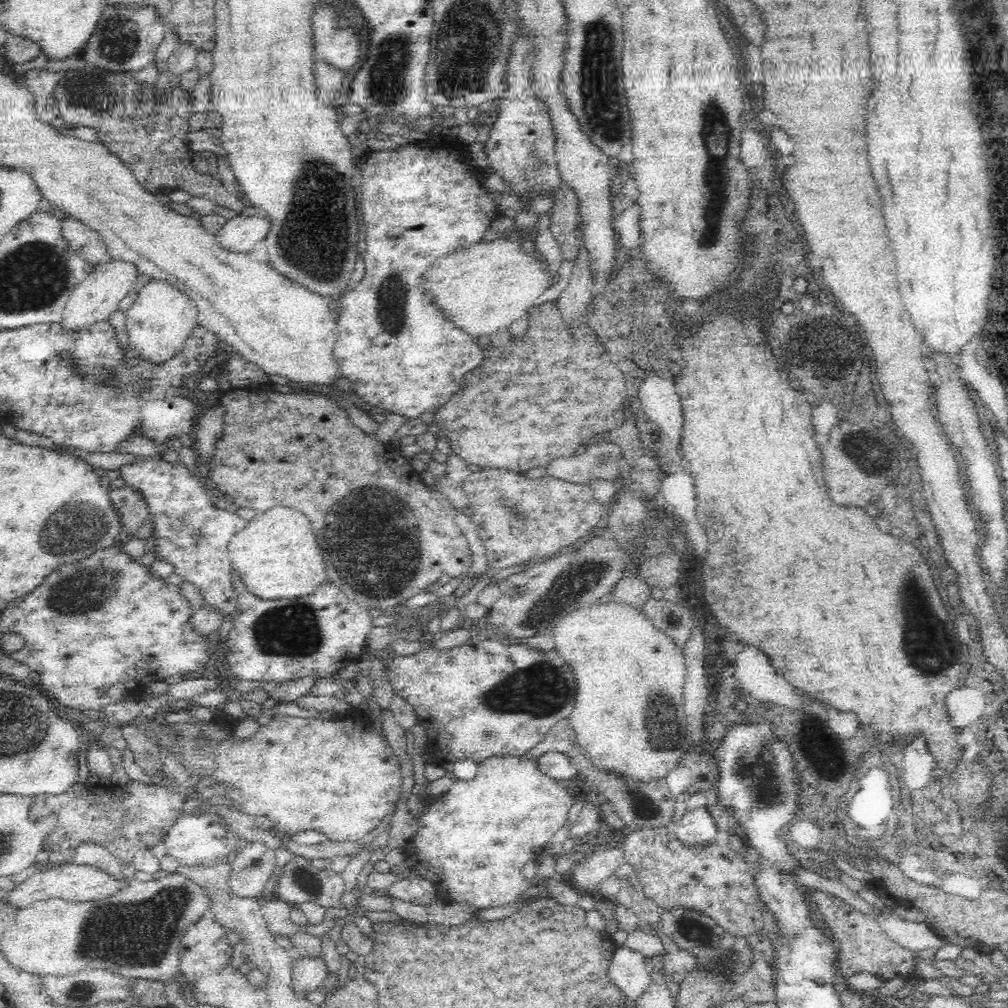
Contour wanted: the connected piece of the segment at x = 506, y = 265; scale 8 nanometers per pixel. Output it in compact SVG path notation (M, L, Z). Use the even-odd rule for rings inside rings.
M512 239L492 240L492 242L470 243L460 247L456 252L448 256L442 256L430 266L430 272L426 272L426 284L430 284L432 297L438 296L436 303L442 307L442 311L448 313L452 323L458 324L464 332L470 336L487 337L492 333L509 328L509 326L534 304L534 300L544 294L552 286L552 272L548 270L548 262L543 256L534 256L530 252L524 252L519 241Z

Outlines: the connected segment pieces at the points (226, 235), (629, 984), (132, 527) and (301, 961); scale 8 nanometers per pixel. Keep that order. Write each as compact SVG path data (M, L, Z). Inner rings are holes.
M259 213L254 216L242 216L238 214L228 219L218 232L220 245L234 252L249 253L260 241L268 236L272 230L272 223L268 215Z
M618 946L605 970L611 984L622 992L625 1001L634 1002L652 983L643 958L641 953L631 948Z
M123 486L118 489L109 490L112 505L122 515L122 525L128 534L134 534L142 527L142 524L149 516L146 497L132 487Z
M294 955L292 972L294 989L306 996L308 991L322 990L328 971L324 955L308 957Z

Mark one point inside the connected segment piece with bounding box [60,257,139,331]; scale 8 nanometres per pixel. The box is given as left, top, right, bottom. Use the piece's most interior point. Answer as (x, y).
(94, 299)

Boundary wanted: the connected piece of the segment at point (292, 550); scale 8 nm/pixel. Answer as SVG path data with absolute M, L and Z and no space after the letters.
M278 505L255 513L254 518L230 539L228 552L232 568L238 572L247 590L262 600L310 595L322 582L328 582L312 523L303 512L293 508Z

